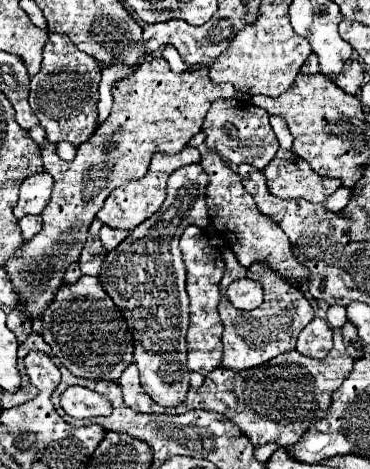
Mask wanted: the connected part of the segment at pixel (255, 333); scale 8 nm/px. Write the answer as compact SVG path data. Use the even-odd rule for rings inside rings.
M223 249L221 251L223 261L225 261L225 275L221 279L221 301L219 301L219 315L223 321L223 367L227 369L249 369L249 367L257 367L267 363L269 359L277 357L279 353L285 353L289 349L295 349L295 341L297 335L301 333L301 329L315 317L313 307L309 303L309 299L303 295L303 291L291 283L287 277L283 277L283 273L279 273L277 269L271 269L265 261L261 261L263 265L253 263L251 267L243 267L239 265L235 253L231 253L231 249ZM237 279L255 279L257 283L263 285L265 291L265 301L251 311L241 311L235 309L231 305L231 301L225 297L225 289L237 281Z

